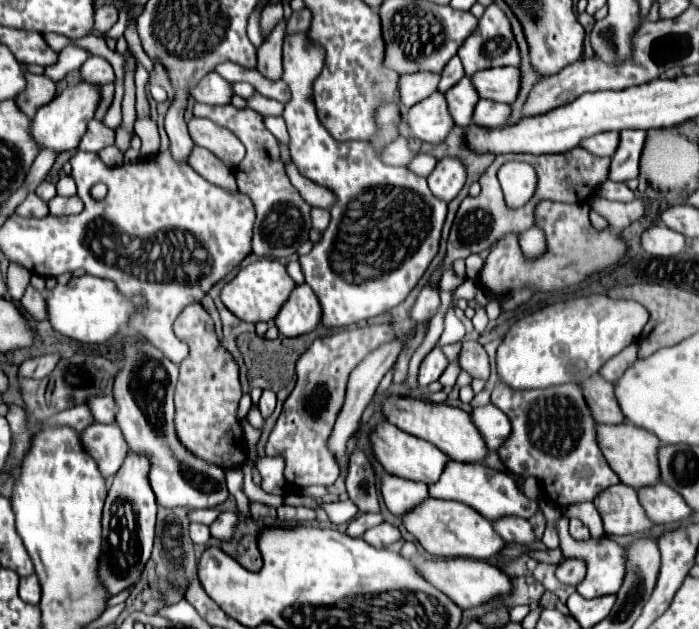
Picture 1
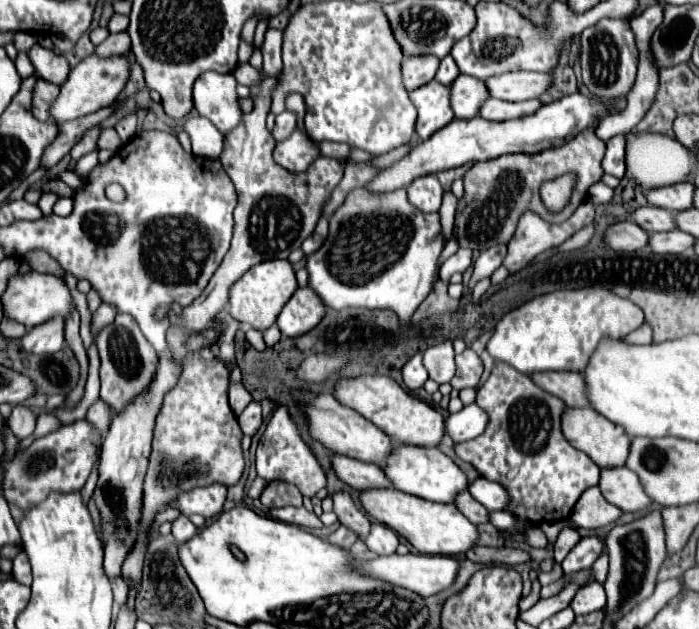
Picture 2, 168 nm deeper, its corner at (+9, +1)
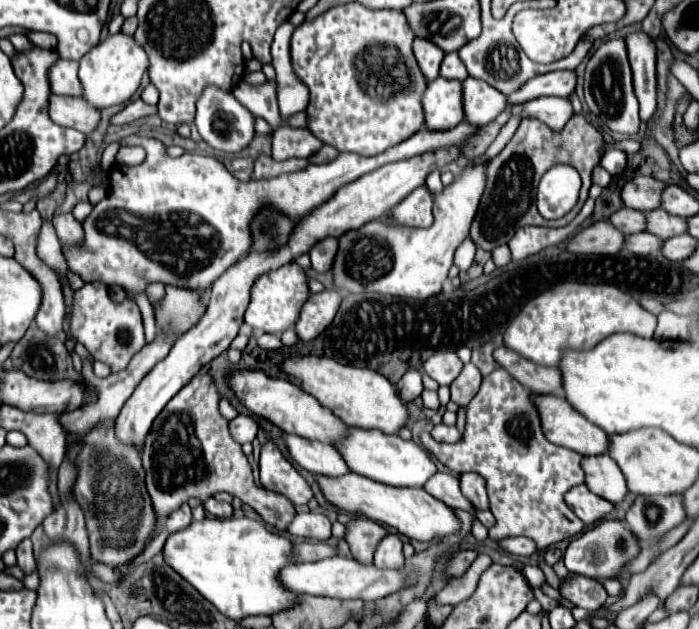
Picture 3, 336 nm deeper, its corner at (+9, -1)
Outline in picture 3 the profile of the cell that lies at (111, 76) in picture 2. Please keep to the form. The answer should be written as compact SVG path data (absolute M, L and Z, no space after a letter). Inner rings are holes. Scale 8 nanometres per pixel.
M121 32L115 36L107 36L103 42L99 42L81 58L81 68L79 68L79 80L83 86L81 98L89 106L99 110L123 104L139 88L145 70L147 70L147 54L143 54L143 48L137 46L133 36L125 36Z

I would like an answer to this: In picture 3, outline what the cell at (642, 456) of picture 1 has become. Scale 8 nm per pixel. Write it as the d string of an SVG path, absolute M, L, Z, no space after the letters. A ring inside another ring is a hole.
M535 396L535 402L539 406L539 414L543 418L543 432L547 436L547 440L551 440L557 446L563 448L571 448L583 456L599 456L599 454L607 454L609 452L609 434L605 430L601 430L599 426L595 426L593 422L589 422L583 414L579 414L565 398L561 396Z

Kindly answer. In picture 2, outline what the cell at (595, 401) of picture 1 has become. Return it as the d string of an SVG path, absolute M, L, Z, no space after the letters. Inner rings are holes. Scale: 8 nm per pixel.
M539 372L539 376L531 376L531 380L545 392L559 396L569 408L589 406L585 398L585 382L579 372Z

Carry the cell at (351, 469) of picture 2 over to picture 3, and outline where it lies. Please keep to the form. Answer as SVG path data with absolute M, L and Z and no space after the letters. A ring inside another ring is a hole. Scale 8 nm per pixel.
M285 434L285 444L293 460L313 474L337 478L349 472L347 462L335 446L311 442L307 438L295 438L293 434Z

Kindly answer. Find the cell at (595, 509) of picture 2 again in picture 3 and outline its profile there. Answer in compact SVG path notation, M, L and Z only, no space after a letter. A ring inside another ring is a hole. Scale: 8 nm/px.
M585 484L573 486L567 494L565 494L565 502L569 504L569 508L575 512L575 516L585 524L585 526L593 526L597 524L597 520L603 520L611 510L613 504L595 496Z

